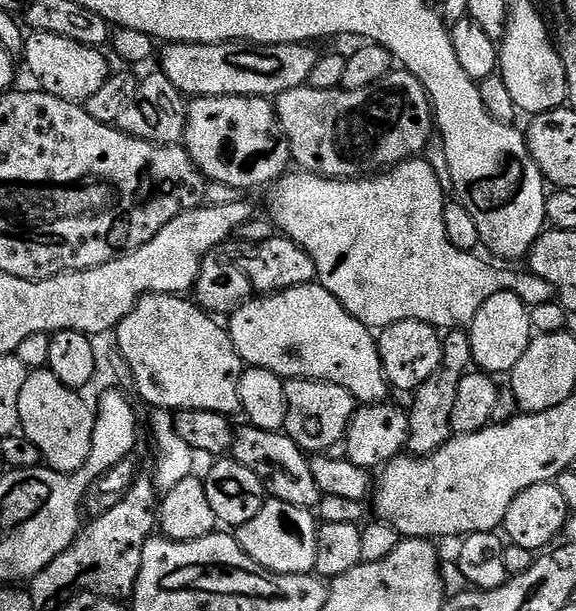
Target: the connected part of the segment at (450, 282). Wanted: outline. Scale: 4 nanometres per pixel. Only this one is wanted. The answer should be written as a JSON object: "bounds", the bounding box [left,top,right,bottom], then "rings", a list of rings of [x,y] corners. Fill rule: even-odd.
{"bounds":[266,158,557,330],"rings":[[[425,158],[405,160],[369,178],[330,180],[315,172],[287,171],[269,185],[266,208],[279,233],[300,245],[316,262],[316,280],[328,290],[360,323],[381,330],[396,322],[419,320],[439,330],[462,330],[476,318],[476,310],[496,293],[514,293],[529,308],[555,301],[557,292],[548,280],[529,269],[485,264],[474,252],[465,252],[448,242],[444,230],[444,210],[448,196]]]}

